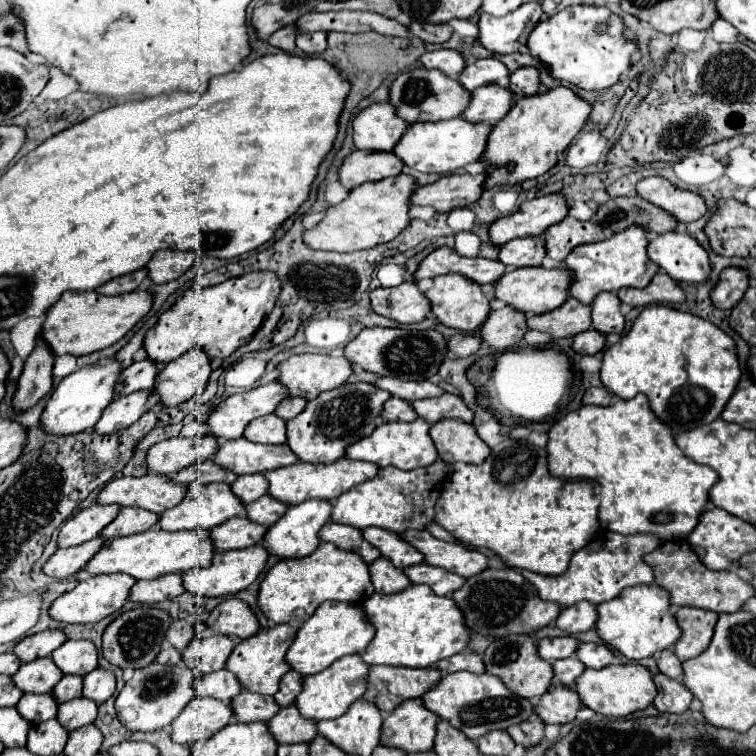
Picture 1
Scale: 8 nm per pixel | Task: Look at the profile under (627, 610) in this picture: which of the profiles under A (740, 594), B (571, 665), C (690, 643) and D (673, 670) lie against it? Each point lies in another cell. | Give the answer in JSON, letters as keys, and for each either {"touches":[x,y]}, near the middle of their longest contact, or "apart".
{"A":{"touches":[665,590]},"B":"apart","C":{"touches":[680,629]},"D":{"touches":[664,649]}}

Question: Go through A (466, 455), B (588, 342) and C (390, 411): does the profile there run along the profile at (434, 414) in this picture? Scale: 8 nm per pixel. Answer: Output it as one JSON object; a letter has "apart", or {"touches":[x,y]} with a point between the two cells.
{"A":{"touches":[453,418]},"B":"apart","C":{"touches":[414,410]}}

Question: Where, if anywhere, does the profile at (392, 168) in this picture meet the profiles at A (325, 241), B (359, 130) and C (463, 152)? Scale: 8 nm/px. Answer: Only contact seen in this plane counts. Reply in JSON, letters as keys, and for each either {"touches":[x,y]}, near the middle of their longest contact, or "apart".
{"A":{"touches":[375,181]},"B":{"touches":[373,150]},"C":{"touches":[397,157]}}

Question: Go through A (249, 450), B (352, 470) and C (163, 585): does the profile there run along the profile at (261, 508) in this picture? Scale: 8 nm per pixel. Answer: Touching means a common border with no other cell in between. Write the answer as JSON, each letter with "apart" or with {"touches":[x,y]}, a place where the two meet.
{"A":"apart","B":{"touches":[278,499]},"C":"apart"}

